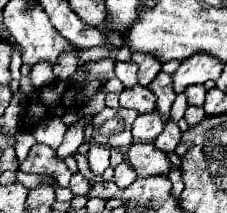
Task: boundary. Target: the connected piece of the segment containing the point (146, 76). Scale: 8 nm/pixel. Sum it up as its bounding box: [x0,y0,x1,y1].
[130,54,162,86]

